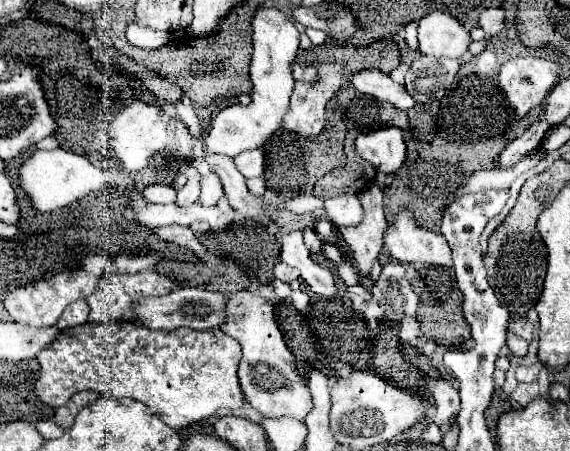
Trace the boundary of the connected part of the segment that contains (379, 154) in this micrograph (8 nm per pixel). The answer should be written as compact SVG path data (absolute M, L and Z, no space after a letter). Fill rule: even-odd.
M382 128L356 138L356 154L370 162L378 172L396 172L404 158L406 146L400 128Z

